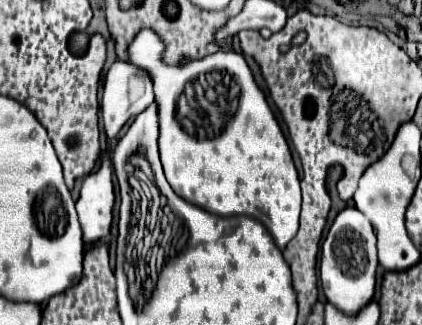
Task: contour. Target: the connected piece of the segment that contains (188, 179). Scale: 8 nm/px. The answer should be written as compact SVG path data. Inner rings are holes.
M142 29L128 50L128 62L145 67L149 73L153 73L155 101L161 113L159 153L165 177L173 191L185 201L213 215L255 217L273 235L277 247L285 249L285 245L295 237L299 229L299 211L302 206L300 177L281 127L275 121L265 95L257 87L243 55L217 51L183 67L167 67L161 61L163 41L151 29Z

